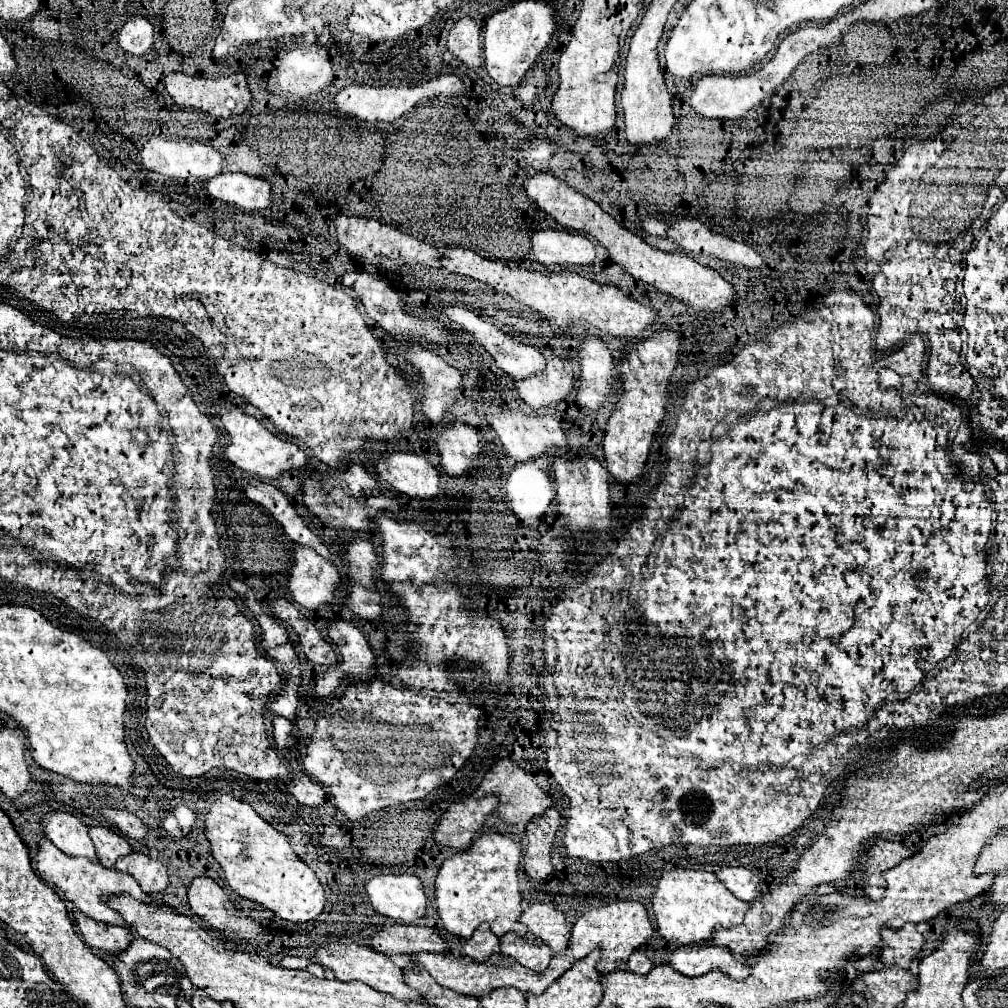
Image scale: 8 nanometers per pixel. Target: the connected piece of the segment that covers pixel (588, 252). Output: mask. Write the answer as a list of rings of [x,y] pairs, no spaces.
[[[553,229],[535,231],[531,235],[531,245],[537,261],[549,271],[557,271],[559,267],[569,271],[575,267],[583,269],[595,261],[595,245],[581,233]]]

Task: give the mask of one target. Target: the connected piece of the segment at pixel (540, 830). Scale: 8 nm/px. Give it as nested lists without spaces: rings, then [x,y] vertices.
[[[547,809],[545,815],[531,821],[525,827],[527,847],[525,847],[525,873],[533,879],[545,879],[553,865],[551,865],[551,843],[555,841],[555,833],[559,827],[561,815],[555,809]]]

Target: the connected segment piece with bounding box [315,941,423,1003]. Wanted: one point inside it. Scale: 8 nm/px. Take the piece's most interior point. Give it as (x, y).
(350, 962)

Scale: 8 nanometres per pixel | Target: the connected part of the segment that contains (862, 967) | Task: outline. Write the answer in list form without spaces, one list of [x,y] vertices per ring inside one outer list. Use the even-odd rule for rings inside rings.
[[[873,951],[873,955],[863,957],[861,959],[855,959],[854,965],[859,973],[879,971],[884,968],[880,959],[879,952]]]

